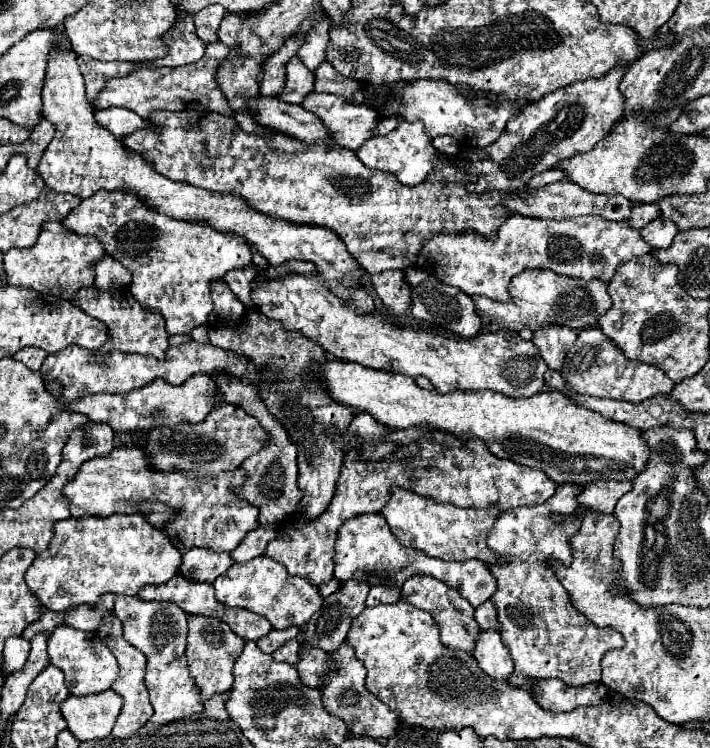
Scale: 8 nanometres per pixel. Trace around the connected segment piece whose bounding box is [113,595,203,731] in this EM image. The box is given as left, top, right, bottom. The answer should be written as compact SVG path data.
M117 597L115 601L115 615L123 623L125 639L137 647L147 657L147 675L145 683L151 695L151 705L155 709L153 719L145 723L143 731L161 727L171 723L179 717L189 717L193 713L203 711L203 703L199 699L199 689L195 679L189 673L189 665L185 659L185 645L187 645L187 615L183 609L171 603L159 601L141 601L135 597Z

